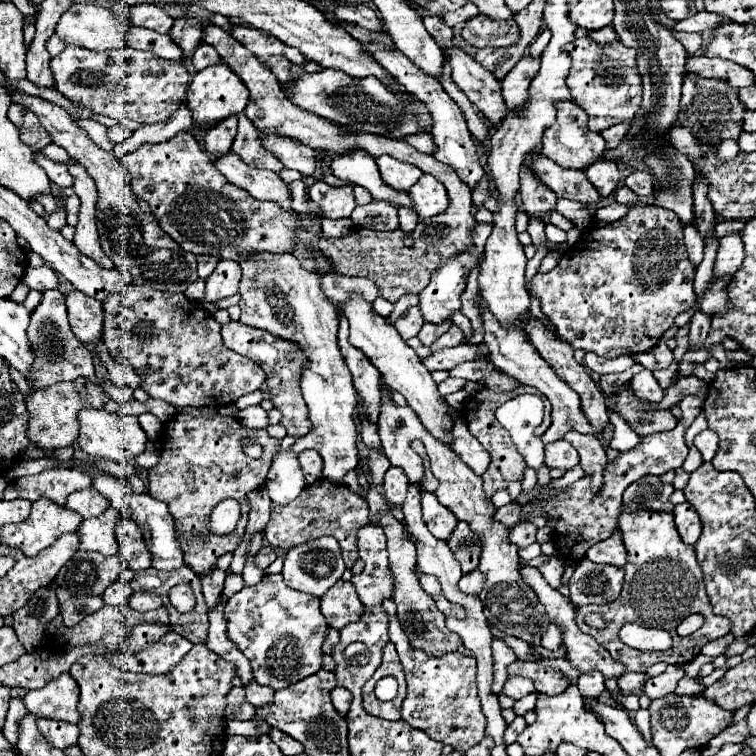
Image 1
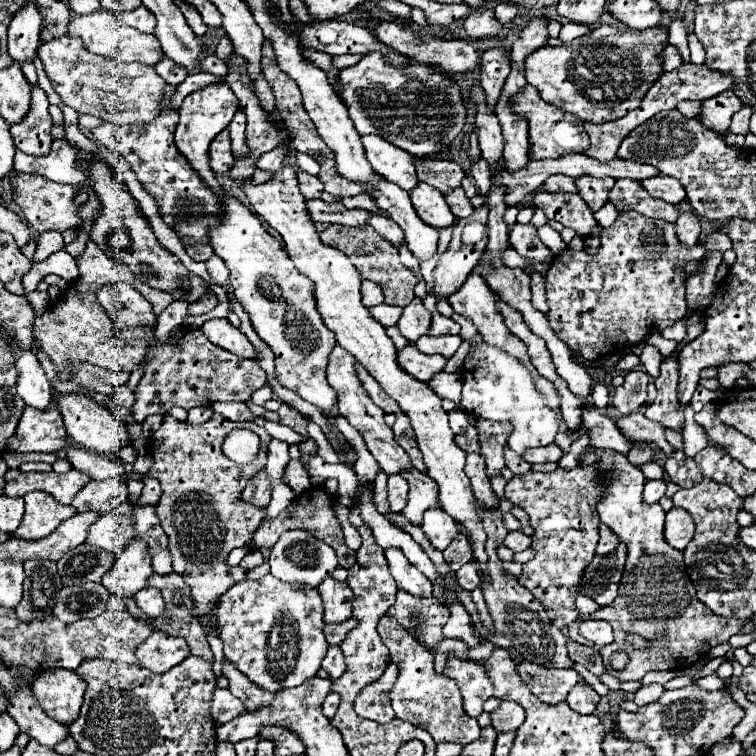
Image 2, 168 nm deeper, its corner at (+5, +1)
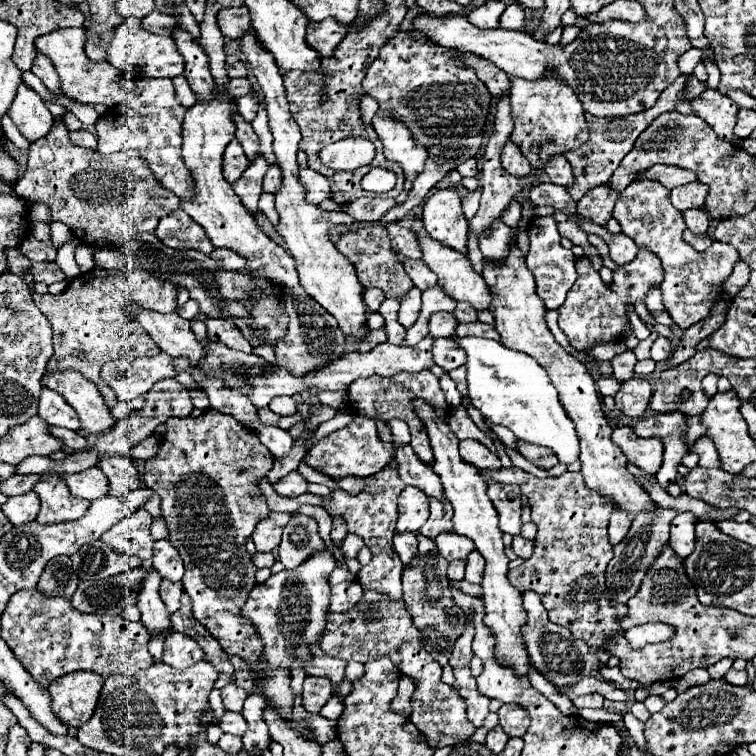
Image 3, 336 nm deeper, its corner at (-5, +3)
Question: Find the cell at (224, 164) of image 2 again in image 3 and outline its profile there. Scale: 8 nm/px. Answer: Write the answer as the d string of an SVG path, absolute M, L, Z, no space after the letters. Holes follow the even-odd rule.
M232 139L224 151L224 179L228 183L234 183L236 179L240 179L248 165L250 163L248 159L244 159L244 151L240 151L240 145L236 143L236 139Z

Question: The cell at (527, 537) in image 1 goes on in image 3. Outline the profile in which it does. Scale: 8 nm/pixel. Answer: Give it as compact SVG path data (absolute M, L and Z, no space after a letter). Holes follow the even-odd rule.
M516 535L514 541L512 541L512 551L520 557L520 559L530 559L532 557L532 551L534 551L534 543Z

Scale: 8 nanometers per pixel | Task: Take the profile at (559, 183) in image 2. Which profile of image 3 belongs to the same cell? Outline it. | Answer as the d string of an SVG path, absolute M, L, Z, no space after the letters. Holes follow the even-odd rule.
M554 155L548 159L548 163L544 165L544 173L548 175L548 179L556 185L564 185L568 187L568 183L572 183L572 169L568 167L568 161L562 155Z

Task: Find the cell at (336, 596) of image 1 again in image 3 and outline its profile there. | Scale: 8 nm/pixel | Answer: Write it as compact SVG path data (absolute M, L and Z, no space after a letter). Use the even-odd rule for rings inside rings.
M340 565L332 571L330 575L330 611L332 613L344 613L350 611L362 595L362 587L356 579L356 575L352 575L348 571L348 567Z

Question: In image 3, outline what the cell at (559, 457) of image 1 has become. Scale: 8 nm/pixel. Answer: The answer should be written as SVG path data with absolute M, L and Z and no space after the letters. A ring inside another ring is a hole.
M516 441L516 451L526 457L530 463L542 467L542 469L550 469L558 463L556 455L552 455L552 451L548 451L548 447L540 447L540 445L532 445L526 441Z

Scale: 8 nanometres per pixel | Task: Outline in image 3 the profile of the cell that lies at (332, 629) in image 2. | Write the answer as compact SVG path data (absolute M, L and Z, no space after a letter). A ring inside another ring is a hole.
M364 591L362 599L356 603L354 609L346 613L326 615L320 649L330 657L338 657L344 661L358 661L358 663L366 663L368 659L378 659L388 655L390 661L404 675L416 681L410 721L426 737L426 743L432 749L458 745L474 735L476 727L472 727L472 723L468 723L466 719L464 699L460 699L460 695L456 695L456 691L450 685L444 685L440 681L442 667L424 649L420 631L414 627L412 615L406 611L402 599L394 601L384 593Z

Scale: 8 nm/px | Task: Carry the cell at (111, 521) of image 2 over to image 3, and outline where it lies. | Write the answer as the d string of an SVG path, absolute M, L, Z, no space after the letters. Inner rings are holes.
M142 509L136 511L136 515L130 515L116 523L110 531L102 535L102 541L112 549L138 555L142 561L150 561L154 547L154 539L150 537L150 525L152 517L146 509Z

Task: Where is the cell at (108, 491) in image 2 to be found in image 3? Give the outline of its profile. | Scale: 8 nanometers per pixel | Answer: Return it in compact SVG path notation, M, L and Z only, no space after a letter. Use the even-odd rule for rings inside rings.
M104 455L98 459L98 467L110 479L110 495L124 495L140 487L134 459L128 455Z

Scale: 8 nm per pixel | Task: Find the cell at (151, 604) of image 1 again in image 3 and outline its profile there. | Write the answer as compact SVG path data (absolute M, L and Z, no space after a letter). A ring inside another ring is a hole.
M162 579L162 585L160 585L160 597L164 599L166 607L170 613L176 613L178 607L180 607L180 595L182 595L182 583L172 583L168 579Z

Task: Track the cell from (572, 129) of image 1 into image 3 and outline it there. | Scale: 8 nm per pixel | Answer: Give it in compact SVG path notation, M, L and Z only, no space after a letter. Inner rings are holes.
M548 73L536 81L510 77L510 109L514 119L514 131L510 133L510 141L516 143L522 155L530 161L534 169L542 169L548 157L562 155L564 151L576 149L588 141L588 125L584 119L584 109L576 99L572 87L558 75Z

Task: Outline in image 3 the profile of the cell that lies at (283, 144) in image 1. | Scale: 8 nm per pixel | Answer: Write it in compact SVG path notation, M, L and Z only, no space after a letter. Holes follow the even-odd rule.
M270 165L268 173L264 177L264 191L274 195L280 189L280 185L282 185L282 171L278 165Z

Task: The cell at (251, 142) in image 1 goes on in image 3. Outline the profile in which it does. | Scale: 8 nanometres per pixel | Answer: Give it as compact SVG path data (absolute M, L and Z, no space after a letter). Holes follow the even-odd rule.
M248 93L240 99L236 99L236 105L238 105L238 113L246 119L246 121L252 121L258 113L258 99L254 93Z

